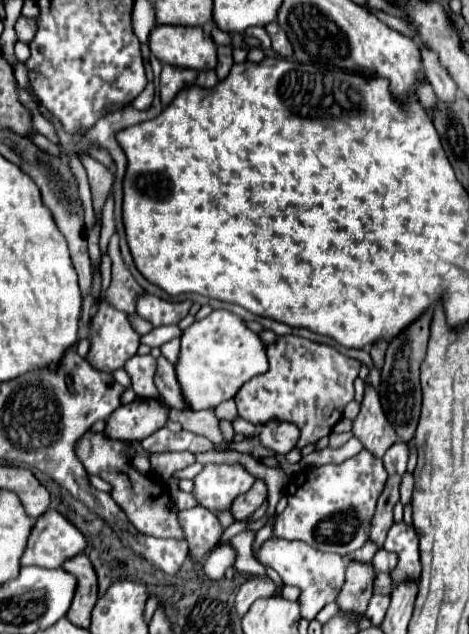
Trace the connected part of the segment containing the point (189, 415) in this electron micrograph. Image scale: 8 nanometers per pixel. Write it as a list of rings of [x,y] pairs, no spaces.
[[[169,406],[168,421],[180,422],[184,430],[190,430],[194,434],[202,434],[210,438],[214,444],[224,444],[226,440],[220,434],[218,428],[218,418],[210,410],[200,410],[200,412],[176,412]]]

